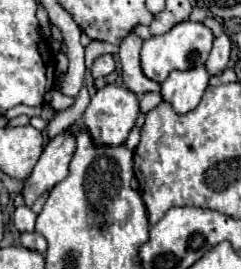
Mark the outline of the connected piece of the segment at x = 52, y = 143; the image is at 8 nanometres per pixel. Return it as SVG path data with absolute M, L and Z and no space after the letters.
M60 133L58 137L50 139L44 147L36 167L24 181L24 201L28 207L44 193L50 191L56 183L60 183L68 175L68 163L74 153L74 137L70 133Z

